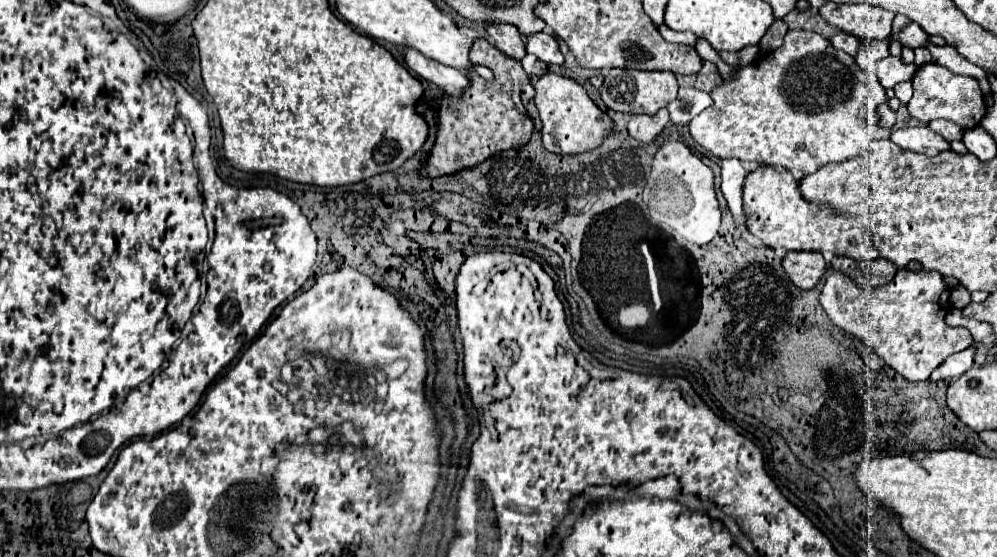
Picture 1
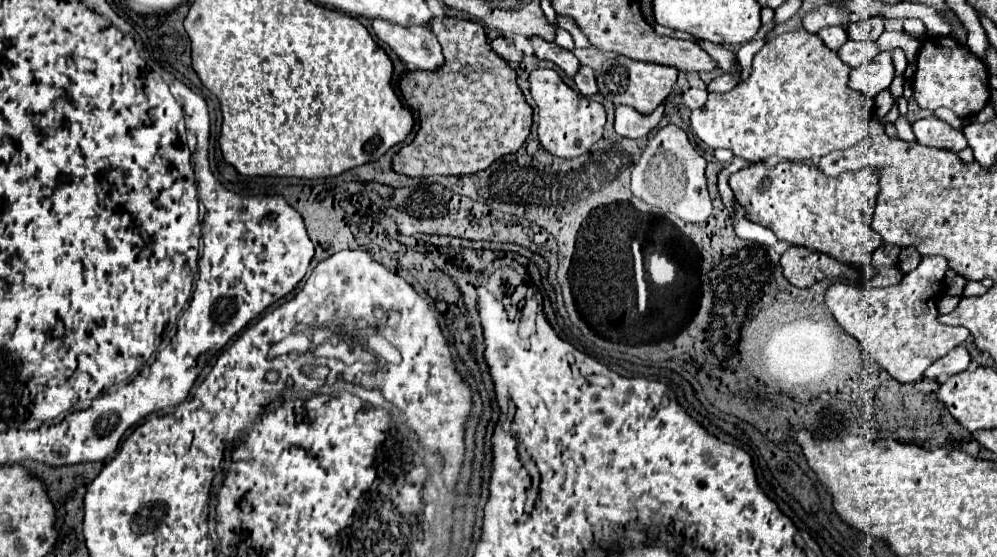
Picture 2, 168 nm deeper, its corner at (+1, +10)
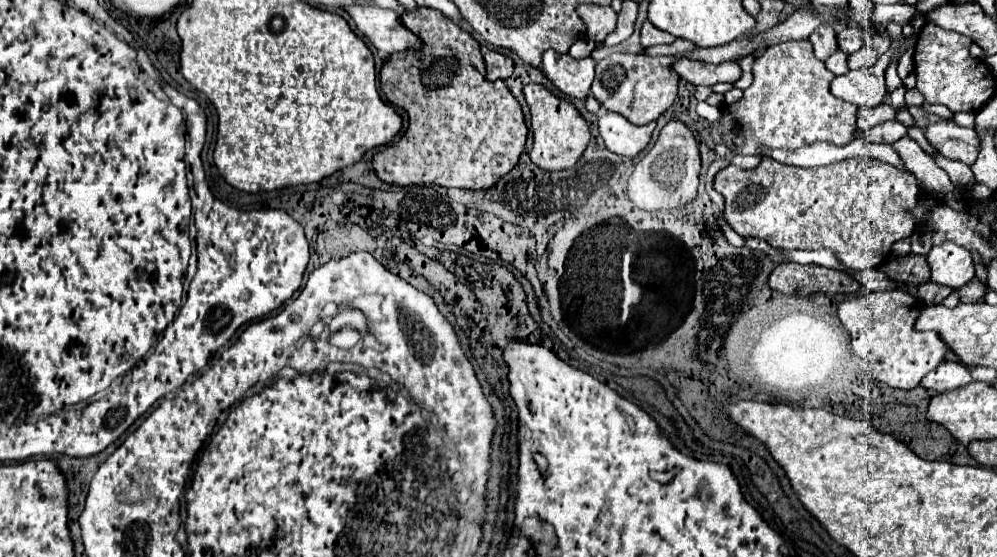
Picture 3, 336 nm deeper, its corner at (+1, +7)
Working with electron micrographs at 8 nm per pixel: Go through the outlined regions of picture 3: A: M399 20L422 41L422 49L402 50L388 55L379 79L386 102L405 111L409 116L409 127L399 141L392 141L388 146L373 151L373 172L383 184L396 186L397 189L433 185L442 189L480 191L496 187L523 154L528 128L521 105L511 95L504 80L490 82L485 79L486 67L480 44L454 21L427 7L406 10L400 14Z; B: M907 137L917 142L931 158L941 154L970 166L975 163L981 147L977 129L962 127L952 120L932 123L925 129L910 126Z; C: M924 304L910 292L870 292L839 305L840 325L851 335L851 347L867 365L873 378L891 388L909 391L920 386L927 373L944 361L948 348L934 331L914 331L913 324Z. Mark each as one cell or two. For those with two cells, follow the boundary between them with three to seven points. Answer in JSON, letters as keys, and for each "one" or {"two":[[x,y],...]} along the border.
{"A":"one","B":{"two":[[924,129],[924,137],[938,153]]},"C":"one"}

